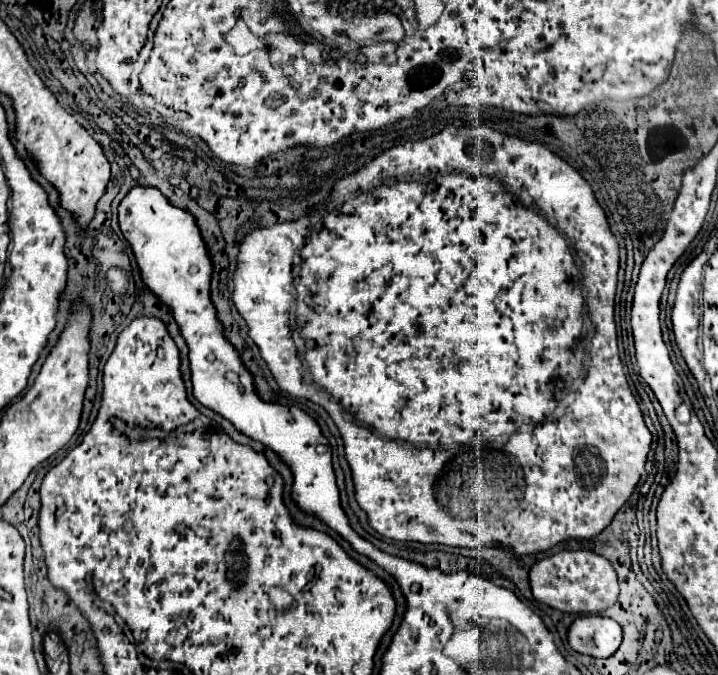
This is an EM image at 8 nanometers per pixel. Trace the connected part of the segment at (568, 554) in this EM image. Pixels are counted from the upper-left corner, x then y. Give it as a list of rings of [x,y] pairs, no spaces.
[[[562,550],[538,560],[530,568],[530,588],[538,602],[570,614],[596,614],[618,598],[618,580],[612,564],[592,550]]]

